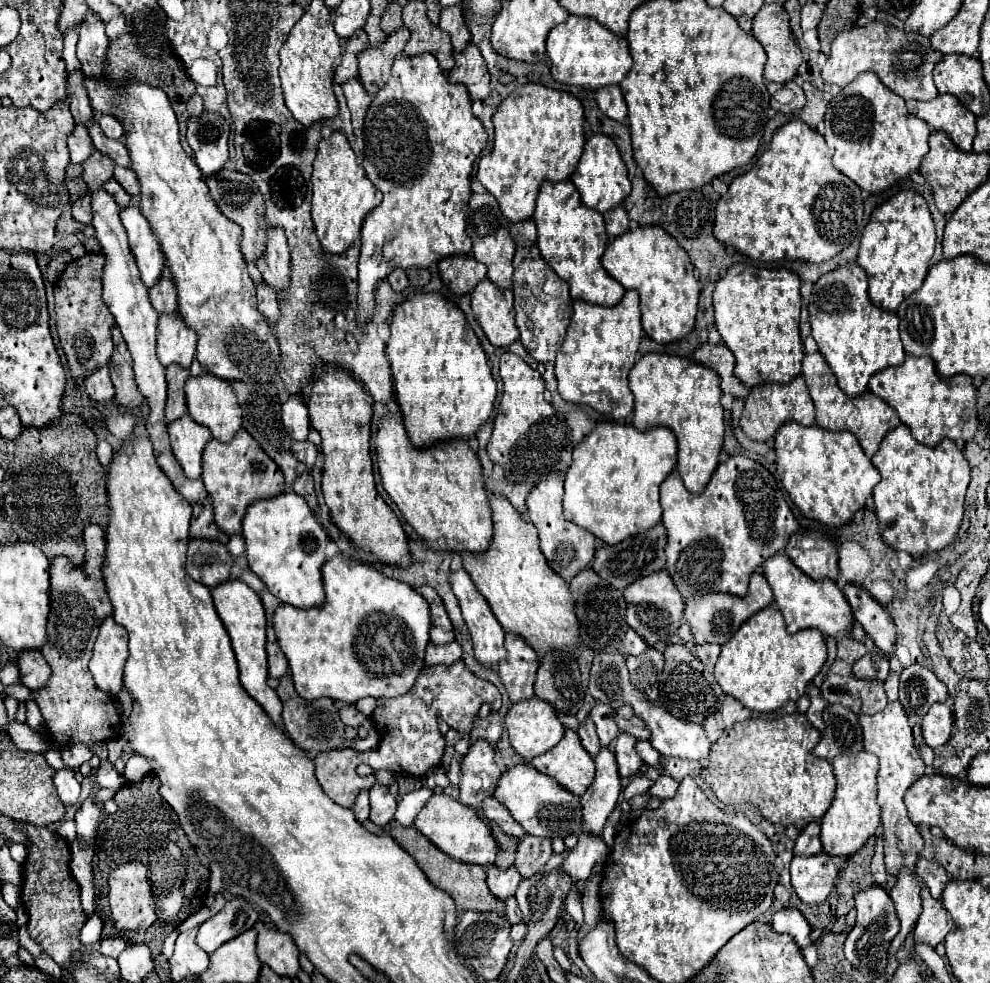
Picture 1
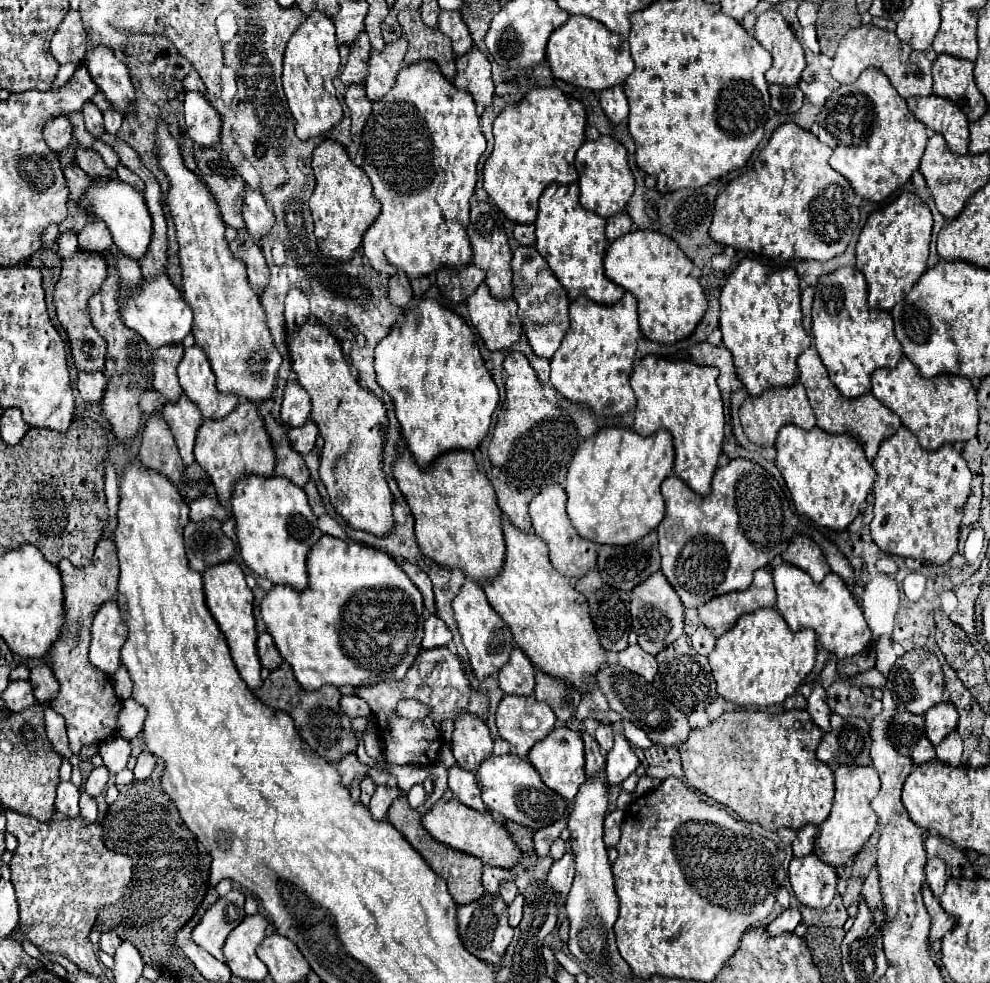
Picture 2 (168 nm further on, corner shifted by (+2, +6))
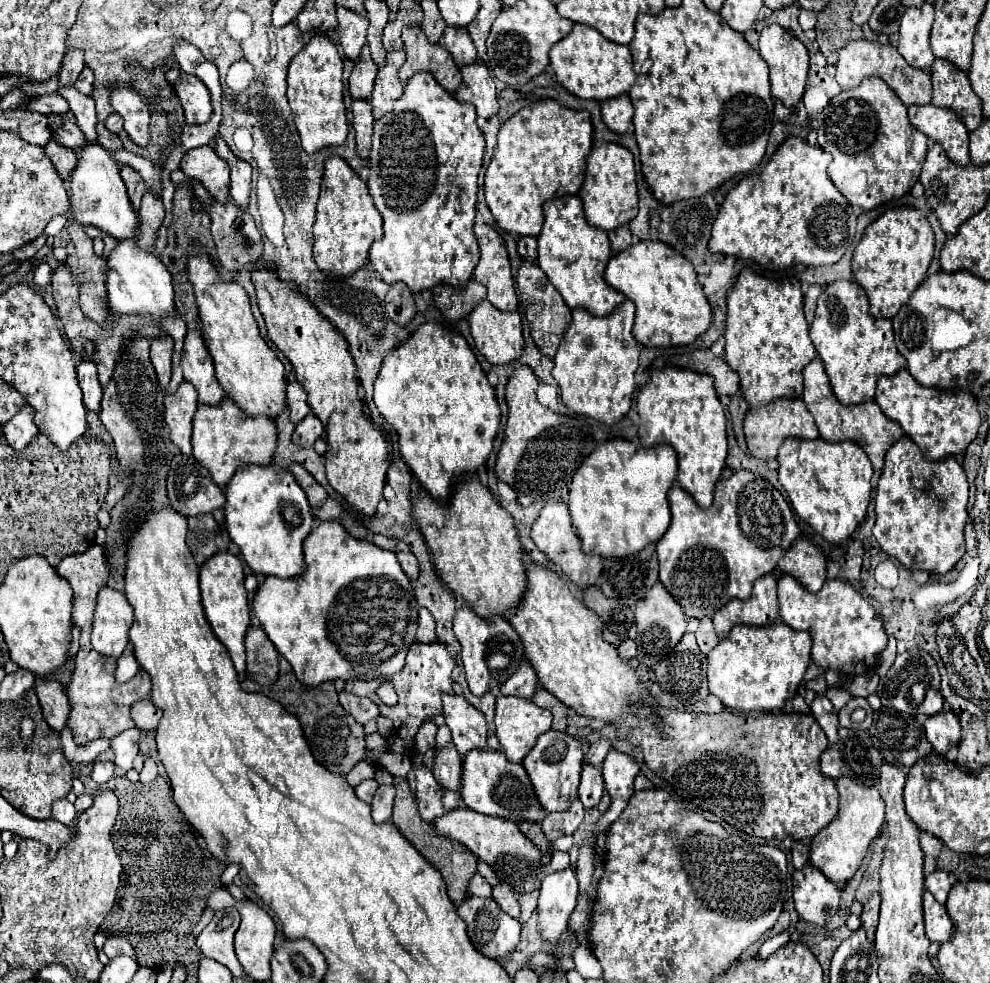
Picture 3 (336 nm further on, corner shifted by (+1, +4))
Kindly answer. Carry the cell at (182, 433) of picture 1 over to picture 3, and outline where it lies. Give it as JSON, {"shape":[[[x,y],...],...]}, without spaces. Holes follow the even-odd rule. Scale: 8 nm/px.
{"shape":[[[183,381],[175,393],[165,395],[165,423],[171,429],[171,441],[183,455],[191,455],[191,421],[197,405],[197,391],[189,381]]]}

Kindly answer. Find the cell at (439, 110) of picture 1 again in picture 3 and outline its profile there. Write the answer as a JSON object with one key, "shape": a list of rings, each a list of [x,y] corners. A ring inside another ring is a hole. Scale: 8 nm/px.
{"shape":[[[417,73],[405,85],[405,93],[393,105],[393,111],[375,121],[373,147],[369,157],[371,177],[369,195],[383,217],[383,239],[375,241],[369,251],[369,263],[379,277],[393,285],[403,281],[411,293],[435,285],[465,287],[479,261],[479,247],[473,233],[477,175],[483,163],[485,139],[475,123],[475,107],[453,99],[431,73]]]}

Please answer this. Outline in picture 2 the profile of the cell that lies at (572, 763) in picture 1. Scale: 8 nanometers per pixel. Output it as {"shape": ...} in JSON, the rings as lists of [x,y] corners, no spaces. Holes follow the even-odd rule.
{"shape":[[[558,727],[544,741],[538,741],[530,749],[528,761],[536,767],[542,781],[552,791],[556,791],[558,795],[562,795],[568,801],[572,801],[576,797],[578,787],[586,781],[586,777],[584,777],[584,743],[582,743],[582,737],[580,737],[578,731],[572,731],[568,727]]]}

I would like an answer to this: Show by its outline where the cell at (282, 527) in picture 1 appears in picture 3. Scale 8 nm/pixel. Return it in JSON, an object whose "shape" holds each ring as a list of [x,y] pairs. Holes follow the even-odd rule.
{"shape":[[[241,465],[225,487],[225,499],[225,529],[255,573],[281,579],[303,573],[303,539],[311,533],[313,513],[303,489],[287,469],[277,471],[273,465]]]}

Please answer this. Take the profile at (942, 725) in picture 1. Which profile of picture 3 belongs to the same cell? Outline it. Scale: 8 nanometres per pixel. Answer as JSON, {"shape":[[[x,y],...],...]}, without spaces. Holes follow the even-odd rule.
{"shape":[[[955,713],[931,715],[925,723],[925,737],[939,755],[945,755],[961,739],[961,725]]]}

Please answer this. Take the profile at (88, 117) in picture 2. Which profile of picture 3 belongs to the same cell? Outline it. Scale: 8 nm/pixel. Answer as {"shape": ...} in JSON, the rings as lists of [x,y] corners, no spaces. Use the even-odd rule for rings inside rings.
{"shape":[[[97,123],[97,141],[99,141],[107,151],[111,151],[111,153],[123,149],[121,139],[119,139],[117,135],[113,135],[111,131],[107,131],[107,127],[105,127],[103,123]]]}

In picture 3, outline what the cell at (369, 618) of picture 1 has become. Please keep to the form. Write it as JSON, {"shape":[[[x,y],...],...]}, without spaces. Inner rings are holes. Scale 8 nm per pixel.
{"shape":[[[331,519],[331,521],[317,521],[315,527],[311,529],[309,537],[305,537],[303,541],[303,555],[305,555],[305,571],[297,577],[291,579],[279,579],[279,577],[265,577],[265,581],[257,587],[255,597],[253,597],[253,611],[257,615],[257,619],[261,621],[261,629],[267,633],[267,637],[273,641],[273,645],[277,647],[277,651],[291,663],[297,679],[301,679],[301,683],[305,685],[321,685],[323,681],[335,681],[335,679],[377,679],[381,675],[393,675],[393,671],[401,669],[405,663],[405,655],[411,647],[411,643],[415,641],[415,631],[417,631],[417,609],[415,609],[415,595],[413,595],[413,587],[411,581],[407,579],[407,575],[403,573],[397,557],[387,551],[381,549],[377,545],[373,545],[371,541],[361,541],[351,537],[345,527]]]}

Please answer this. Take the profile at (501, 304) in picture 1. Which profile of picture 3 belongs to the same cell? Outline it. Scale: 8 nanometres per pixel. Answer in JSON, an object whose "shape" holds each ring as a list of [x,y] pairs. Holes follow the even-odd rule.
{"shape":[[[483,301],[469,315],[469,327],[477,351],[491,365],[505,365],[519,359],[525,351],[521,337],[521,315],[503,313]]]}

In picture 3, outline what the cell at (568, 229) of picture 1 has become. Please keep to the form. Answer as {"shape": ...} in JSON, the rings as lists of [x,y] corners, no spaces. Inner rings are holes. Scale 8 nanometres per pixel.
{"shape":[[[577,195],[547,201],[545,225],[537,239],[539,239],[537,263],[571,309],[581,307],[595,317],[605,317],[625,301],[625,295],[609,287],[603,279],[603,271],[611,259],[611,245],[607,233],[597,227],[591,227],[585,221],[583,203]]]}

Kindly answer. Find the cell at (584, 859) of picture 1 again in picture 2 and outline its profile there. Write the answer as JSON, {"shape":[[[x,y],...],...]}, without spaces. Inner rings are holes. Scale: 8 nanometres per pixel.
{"shape":[[[564,853],[558,861],[554,861],[554,865],[550,867],[548,873],[548,885],[552,885],[552,889],[556,889],[556,893],[566,895],[570,891],[572,879],[574,879],[574,855],[572,853]]]}

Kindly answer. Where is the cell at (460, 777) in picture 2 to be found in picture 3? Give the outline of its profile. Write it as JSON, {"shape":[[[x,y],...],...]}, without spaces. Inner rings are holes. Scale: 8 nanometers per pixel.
{"shape":[[[453,743],[445,747],[435,747],[435,765],[433,775],[443,789],[459,791],[461,783],[461,761]]]}

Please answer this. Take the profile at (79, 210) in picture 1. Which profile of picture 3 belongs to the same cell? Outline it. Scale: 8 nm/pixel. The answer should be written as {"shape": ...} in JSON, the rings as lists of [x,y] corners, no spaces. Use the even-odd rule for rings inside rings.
{"shape":[[[49,139],[49,143],[43,147],[43,151],[53,161],[61,179],[67,179],[73,173],[73,167],[77,165],[77,155],[75,155],[73,149],[59,145],[55,139]]]}

